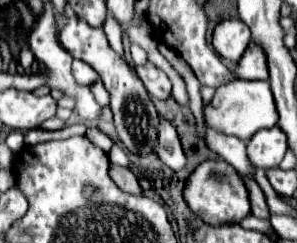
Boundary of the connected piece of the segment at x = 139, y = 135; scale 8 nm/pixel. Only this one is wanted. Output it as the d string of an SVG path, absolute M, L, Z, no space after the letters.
M70 17L66 25L60 29L60 43L72 57L86 61L88 65L94 67L94 71L98 71L100 81L110 93L110 109L114 113L118 139L128 149L128 153L134 153L138 157L146 157L148 153L152 153L152 147L156 143L156 133L158 133L158 121L160 121L158 111L150 101L150 95L144 83L138 79L136 71L108 45L104 31L90 27L78 17Z

